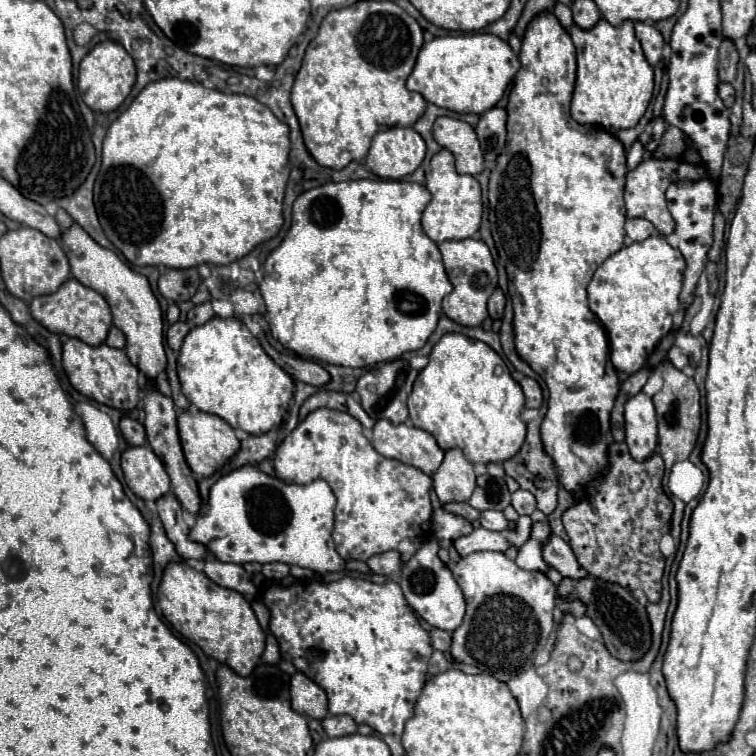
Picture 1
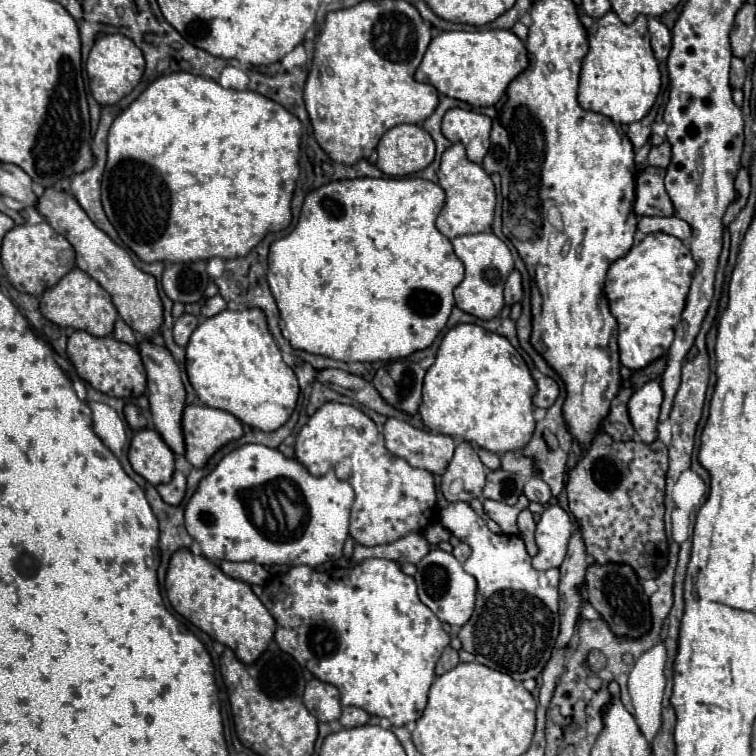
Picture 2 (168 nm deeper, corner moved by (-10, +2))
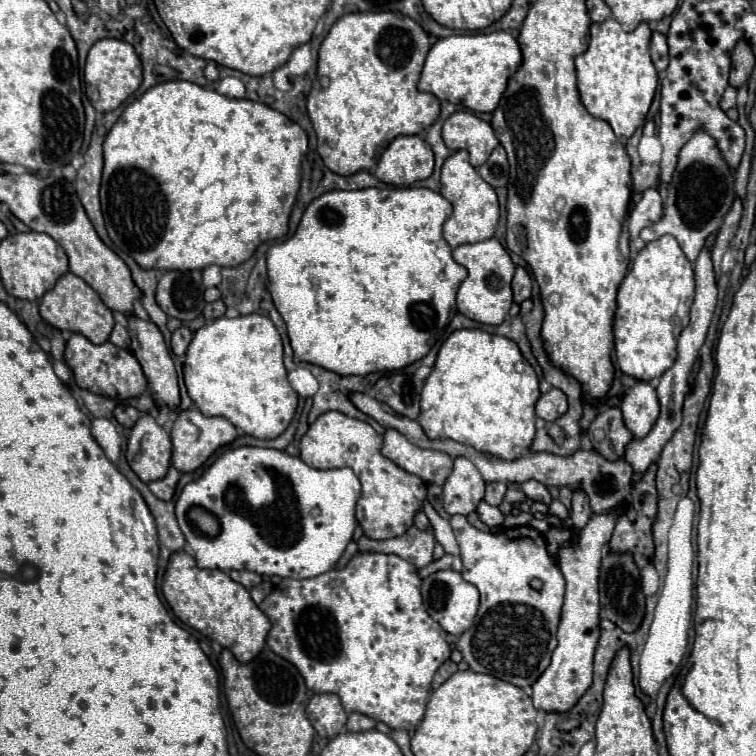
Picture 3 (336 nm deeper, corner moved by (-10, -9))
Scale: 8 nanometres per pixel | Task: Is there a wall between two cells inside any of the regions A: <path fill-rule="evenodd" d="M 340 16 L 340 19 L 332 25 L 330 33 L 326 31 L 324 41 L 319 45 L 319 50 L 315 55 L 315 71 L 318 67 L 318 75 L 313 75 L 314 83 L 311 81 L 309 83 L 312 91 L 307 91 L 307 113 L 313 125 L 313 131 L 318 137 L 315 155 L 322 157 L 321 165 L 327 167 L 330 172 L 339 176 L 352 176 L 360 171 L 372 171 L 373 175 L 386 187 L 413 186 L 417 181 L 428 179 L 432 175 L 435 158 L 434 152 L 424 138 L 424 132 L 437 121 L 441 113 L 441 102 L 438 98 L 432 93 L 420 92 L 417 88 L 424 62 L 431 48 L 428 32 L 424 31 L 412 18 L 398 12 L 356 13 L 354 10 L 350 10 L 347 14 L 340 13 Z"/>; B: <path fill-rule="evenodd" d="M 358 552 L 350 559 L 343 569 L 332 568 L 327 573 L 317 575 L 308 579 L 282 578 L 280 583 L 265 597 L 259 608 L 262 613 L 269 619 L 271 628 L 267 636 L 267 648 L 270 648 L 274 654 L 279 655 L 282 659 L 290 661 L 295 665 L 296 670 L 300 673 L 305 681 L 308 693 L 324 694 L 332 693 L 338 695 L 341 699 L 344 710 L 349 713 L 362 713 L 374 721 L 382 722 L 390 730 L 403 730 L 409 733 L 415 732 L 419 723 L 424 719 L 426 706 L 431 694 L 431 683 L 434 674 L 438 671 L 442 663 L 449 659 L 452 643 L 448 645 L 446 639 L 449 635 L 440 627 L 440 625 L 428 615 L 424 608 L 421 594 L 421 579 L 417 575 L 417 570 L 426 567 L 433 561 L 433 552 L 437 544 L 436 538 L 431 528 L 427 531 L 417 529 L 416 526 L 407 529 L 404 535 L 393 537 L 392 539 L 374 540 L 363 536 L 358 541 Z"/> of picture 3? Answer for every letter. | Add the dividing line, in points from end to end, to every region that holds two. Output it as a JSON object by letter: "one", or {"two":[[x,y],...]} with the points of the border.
{"A":{"two":[[423,135],[418,133],[396,136],[382,151],[373,171]]},"B":{"two":[[358,552],[395,554],[410,562],[417,569]]}}

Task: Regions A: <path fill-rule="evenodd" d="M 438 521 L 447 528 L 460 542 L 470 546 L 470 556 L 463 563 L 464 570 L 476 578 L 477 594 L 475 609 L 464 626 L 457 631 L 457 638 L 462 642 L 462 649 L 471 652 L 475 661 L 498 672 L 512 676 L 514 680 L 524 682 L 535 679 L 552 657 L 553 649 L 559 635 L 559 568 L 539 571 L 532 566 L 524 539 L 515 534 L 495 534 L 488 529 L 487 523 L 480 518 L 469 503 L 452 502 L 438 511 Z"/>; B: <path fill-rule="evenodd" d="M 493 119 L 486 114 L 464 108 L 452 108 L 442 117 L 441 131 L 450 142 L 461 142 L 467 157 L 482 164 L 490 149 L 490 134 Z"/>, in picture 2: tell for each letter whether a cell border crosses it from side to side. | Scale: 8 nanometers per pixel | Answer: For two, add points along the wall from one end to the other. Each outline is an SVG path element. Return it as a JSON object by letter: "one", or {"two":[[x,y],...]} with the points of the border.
{"A":"one","B":"one"}

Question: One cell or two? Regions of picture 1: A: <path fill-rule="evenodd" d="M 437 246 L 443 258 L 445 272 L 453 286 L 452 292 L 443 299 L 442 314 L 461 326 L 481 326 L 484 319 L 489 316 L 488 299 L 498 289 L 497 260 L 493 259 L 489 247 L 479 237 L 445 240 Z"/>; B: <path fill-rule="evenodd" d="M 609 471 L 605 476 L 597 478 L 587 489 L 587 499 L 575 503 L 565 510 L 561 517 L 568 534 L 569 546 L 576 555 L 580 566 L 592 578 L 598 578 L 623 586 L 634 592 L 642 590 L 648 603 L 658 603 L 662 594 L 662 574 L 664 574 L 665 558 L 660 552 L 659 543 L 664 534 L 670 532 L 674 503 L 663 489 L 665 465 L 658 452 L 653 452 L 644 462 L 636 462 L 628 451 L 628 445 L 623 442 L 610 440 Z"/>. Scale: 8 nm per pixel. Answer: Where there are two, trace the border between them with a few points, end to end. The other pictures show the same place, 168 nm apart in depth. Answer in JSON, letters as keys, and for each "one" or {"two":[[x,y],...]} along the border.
{"A":"one","B":"one"}

